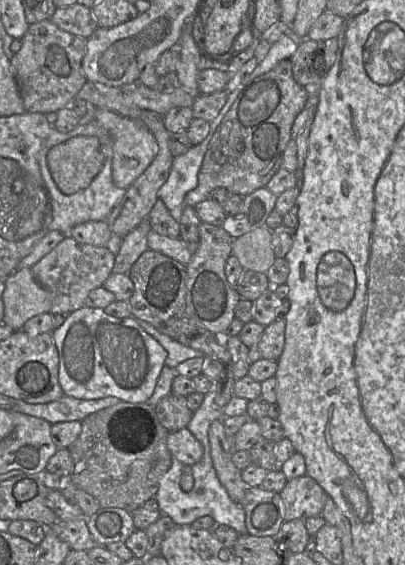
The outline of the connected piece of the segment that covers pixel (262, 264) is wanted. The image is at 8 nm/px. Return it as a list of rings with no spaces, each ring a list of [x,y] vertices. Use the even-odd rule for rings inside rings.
[[[266,226],[233,239],[232,255],[245,270],[266,273],[277,258],[272,245],[272,231]]]

